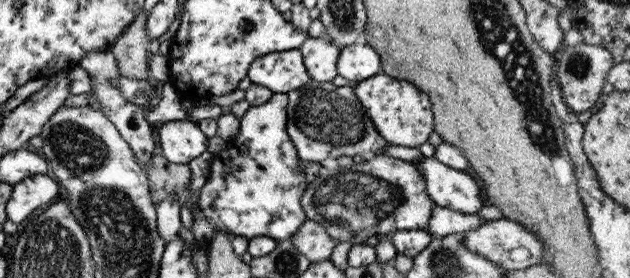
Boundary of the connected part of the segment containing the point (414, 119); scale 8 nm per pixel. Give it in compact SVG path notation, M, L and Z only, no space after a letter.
M380 73L357 82L353 92L365 109L374 129L388 145L418 147L426 142L428 135L432 133L432 113L428 97L416 91L416 87L408 81L394 81L392 77Z

